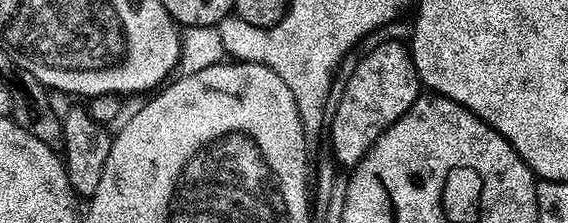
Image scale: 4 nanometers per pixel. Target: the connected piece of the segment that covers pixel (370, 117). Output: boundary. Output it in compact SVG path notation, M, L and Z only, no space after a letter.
M388 40L377 48L372 48L352 68L336 113L331 113L332 152L337 165L351 166L358 163L368 152L368 147L380 137L393 122L412 108L412 103L422 95L420 75L412 61L412 53L407 43L399 44Z

